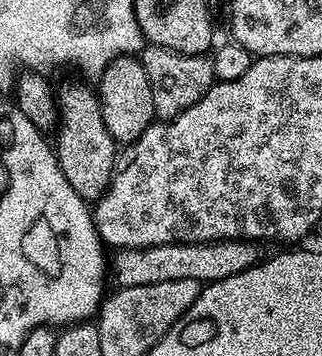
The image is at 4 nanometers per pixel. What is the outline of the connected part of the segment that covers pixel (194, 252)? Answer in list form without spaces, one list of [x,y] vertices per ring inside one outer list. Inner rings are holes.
[[[250,238],[215,240],[205,244],[151,243],[149,246],[125,246],[112,256],[112,280],[118,288],[139,288],[177,280],[213,282],[240,274],[254,264],[262,263],[263,245]]]

